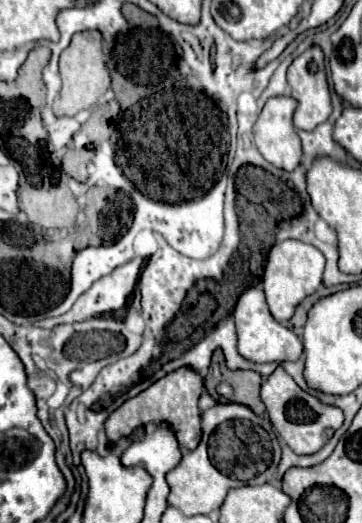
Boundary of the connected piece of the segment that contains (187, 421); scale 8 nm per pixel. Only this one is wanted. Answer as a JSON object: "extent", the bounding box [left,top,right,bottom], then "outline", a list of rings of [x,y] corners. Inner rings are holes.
{"extent":[106,367,204,449],"outline":[[[180,367],[166,377],[158,379],[152,383],[146,391],[140,395],[128,399],[124,407],[118,407],[108,419],[106,419],[106,435],[110,441],[118,441],[120,437],[130,435],[136,427],[142,427],[144,423],[170,423],[178,443],[182,449],[196,449],[200,439],[202,439],[202,419],[200,419],[200,409],[198,409],[198,399],[204,391],[204,379],[198,371],[192,367]]]}

